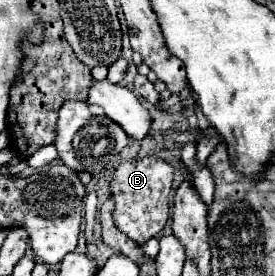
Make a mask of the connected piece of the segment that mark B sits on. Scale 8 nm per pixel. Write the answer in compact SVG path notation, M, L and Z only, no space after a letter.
M144 156L134 160L120 160L110 178L110 194L114 198L114 226L130 236L136 244L144 244L162 232L168 222L168 198L174 182L174 168L160 156Z

